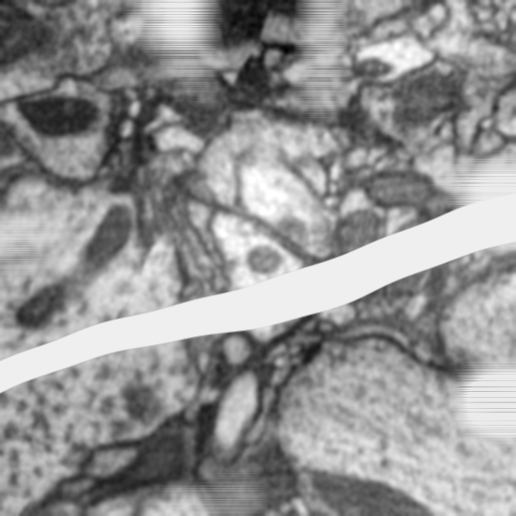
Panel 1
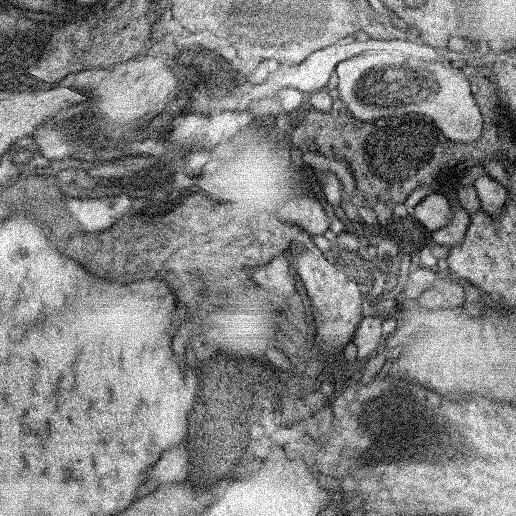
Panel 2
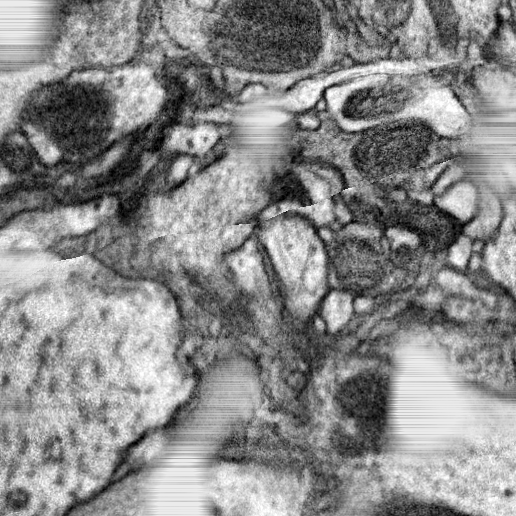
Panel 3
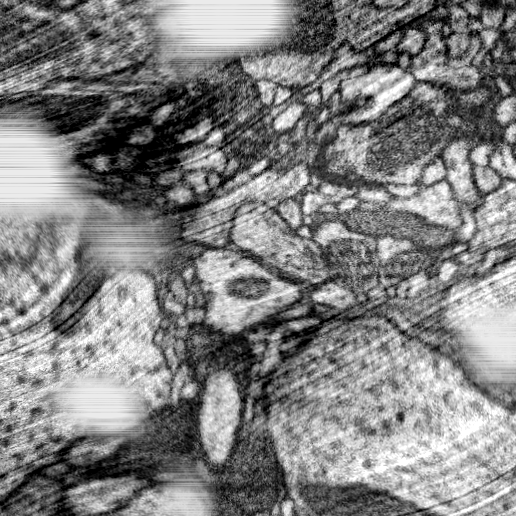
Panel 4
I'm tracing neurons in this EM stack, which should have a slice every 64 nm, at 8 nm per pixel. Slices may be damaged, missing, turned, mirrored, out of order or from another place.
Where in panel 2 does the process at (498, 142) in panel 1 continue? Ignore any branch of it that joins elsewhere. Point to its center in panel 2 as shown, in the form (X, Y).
(468, 198)

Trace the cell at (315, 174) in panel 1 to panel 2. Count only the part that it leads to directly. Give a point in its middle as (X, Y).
(309, 214)

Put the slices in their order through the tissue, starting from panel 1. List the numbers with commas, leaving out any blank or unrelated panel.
1, 4, 3, 2

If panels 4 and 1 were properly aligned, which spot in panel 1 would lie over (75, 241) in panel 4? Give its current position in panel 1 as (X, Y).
(88, 241)

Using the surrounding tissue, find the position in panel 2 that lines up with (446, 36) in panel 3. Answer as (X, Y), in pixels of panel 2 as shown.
(468, 28)

